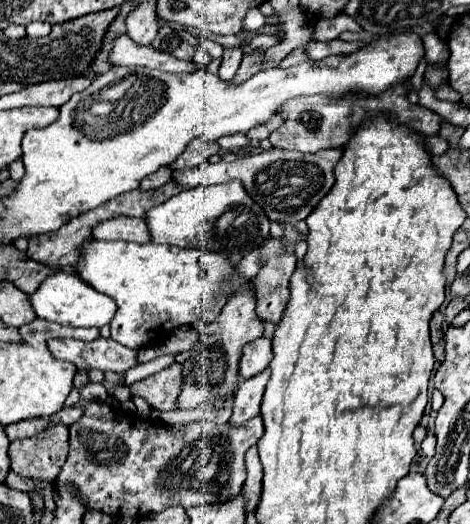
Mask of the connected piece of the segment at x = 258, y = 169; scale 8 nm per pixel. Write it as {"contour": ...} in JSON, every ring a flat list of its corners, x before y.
{"contour":[[269,149,261,151,249,157,239,157,233,163,211,163,203,161,197,167,173,171,173,181,181,185,183,189,195,187,195,185,215,185,225,181,241,181,245,191,253,197,257,205,261,205,271,221,277,223,297,223,301,219,307,219,307,215,313,211,313,207,327,195,327,191,335,183,333,167,341,159,341,149,325,149,319,153,297,153,297,151,285,151,285,149]]}

